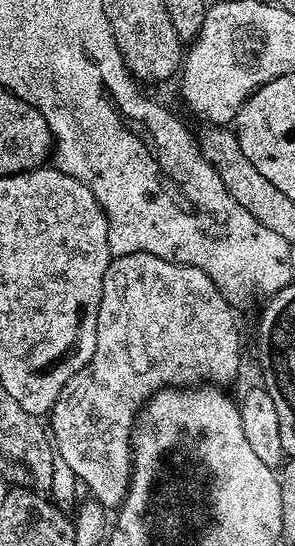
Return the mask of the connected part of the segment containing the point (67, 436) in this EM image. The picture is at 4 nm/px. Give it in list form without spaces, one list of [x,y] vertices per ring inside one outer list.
[[[143,251],[111,258],[104,273],[92,361],[60,389],[60,397],[56,397],[54,407],[48,412],[48,427],[57,458],[66,462],[67,469],[90,490],[91,496],[101,496],[102,459],[131,458],[132,432],[151,395],[175,385],[194,385],[199,381],[226,385],[222,383],[230,383],[237,377],[242,363],[242,339],[234,315],[235,308],[216,289],[212,277],[200,269],[169,263]]]

